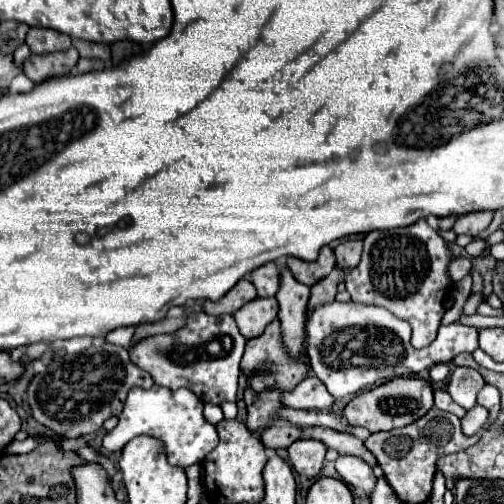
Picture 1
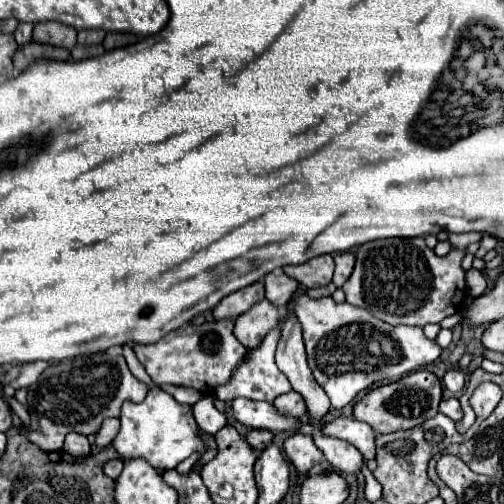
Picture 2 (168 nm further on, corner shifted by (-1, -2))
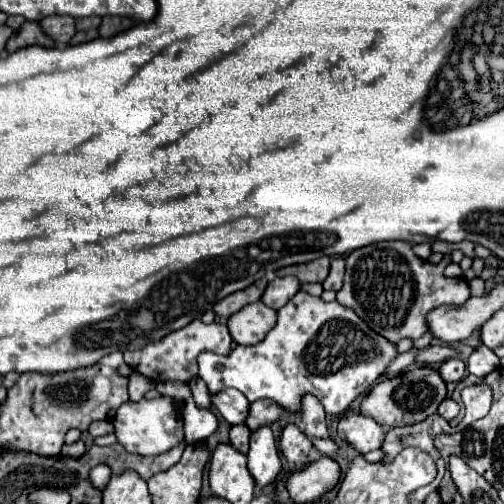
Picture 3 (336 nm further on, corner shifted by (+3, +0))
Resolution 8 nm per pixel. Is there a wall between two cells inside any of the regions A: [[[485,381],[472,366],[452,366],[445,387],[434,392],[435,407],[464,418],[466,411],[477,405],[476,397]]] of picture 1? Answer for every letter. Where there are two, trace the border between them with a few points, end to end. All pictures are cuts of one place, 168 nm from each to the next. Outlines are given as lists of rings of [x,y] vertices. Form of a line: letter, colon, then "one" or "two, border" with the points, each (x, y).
A: two, border (445, 386), (447, 393), (466, 410)

